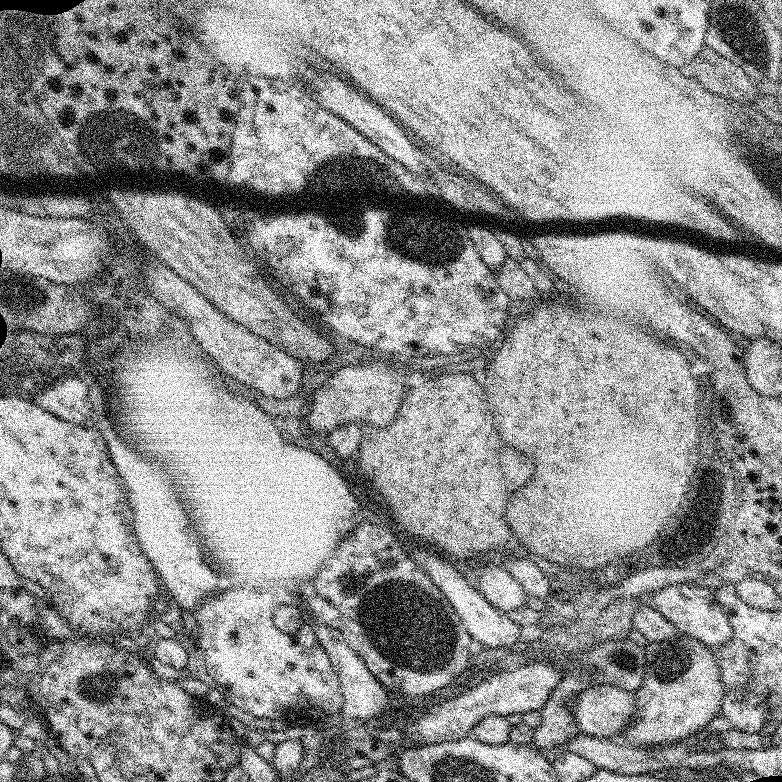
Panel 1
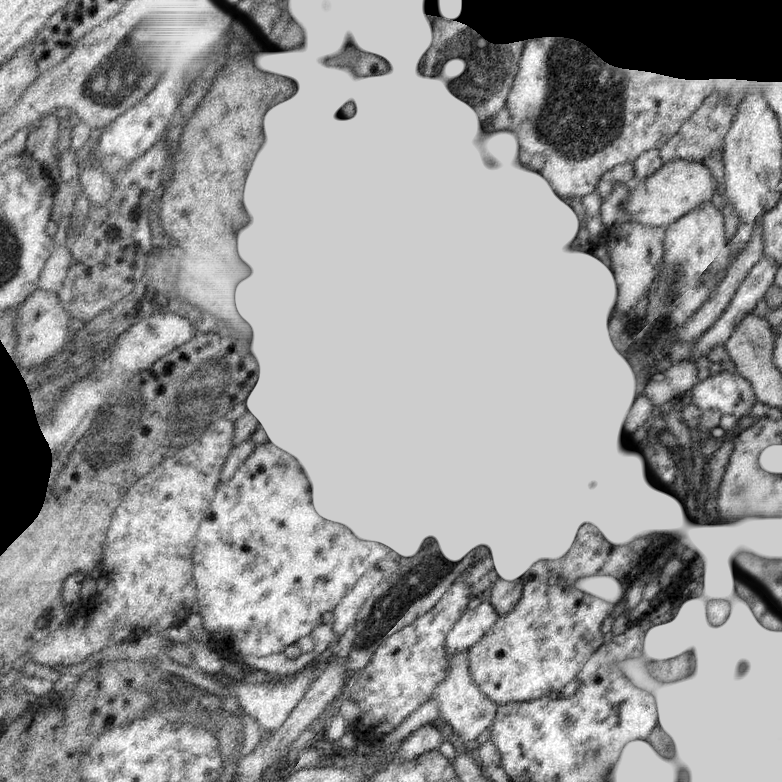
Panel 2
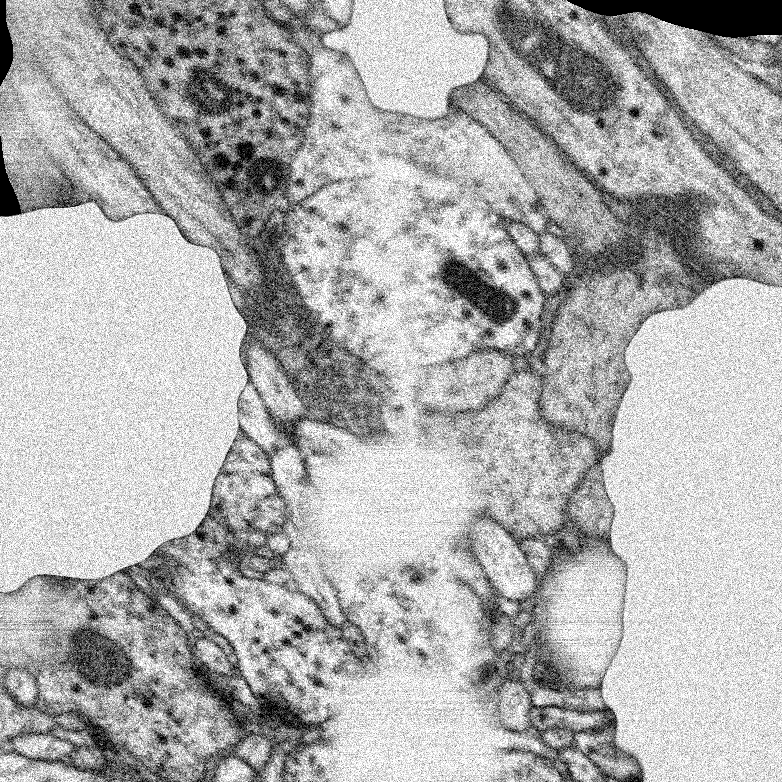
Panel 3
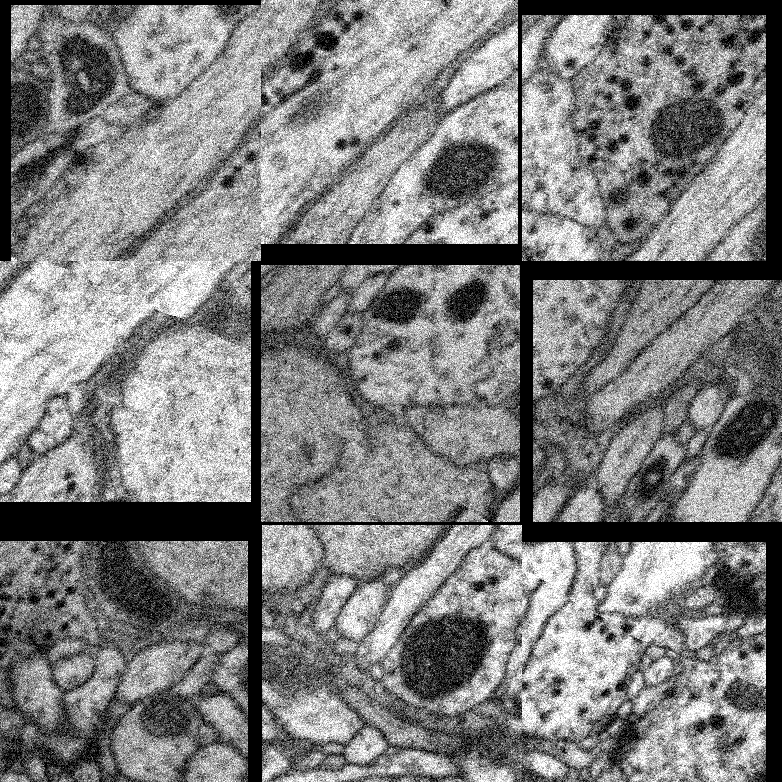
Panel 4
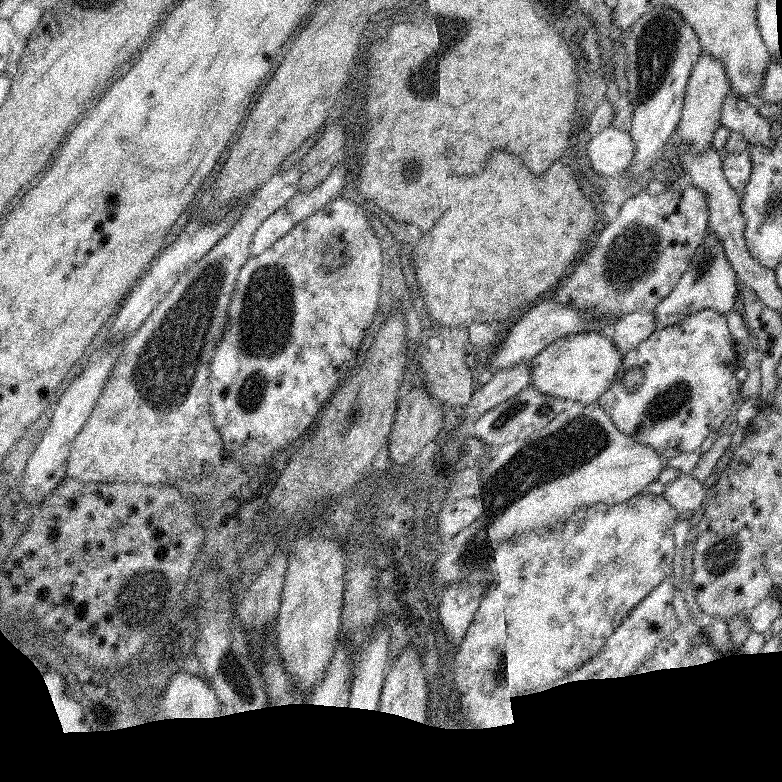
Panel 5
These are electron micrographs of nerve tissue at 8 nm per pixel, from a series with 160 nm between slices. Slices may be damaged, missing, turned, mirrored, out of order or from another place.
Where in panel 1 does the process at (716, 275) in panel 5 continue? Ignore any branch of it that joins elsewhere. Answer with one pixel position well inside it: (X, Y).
(363, 697)

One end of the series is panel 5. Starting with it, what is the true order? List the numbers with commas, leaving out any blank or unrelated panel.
5, 1, 4, 3, 2

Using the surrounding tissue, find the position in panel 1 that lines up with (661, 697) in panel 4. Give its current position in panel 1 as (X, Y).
(175, 677)

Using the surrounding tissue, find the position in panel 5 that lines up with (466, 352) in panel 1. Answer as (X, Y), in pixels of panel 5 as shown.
(376, 249)

